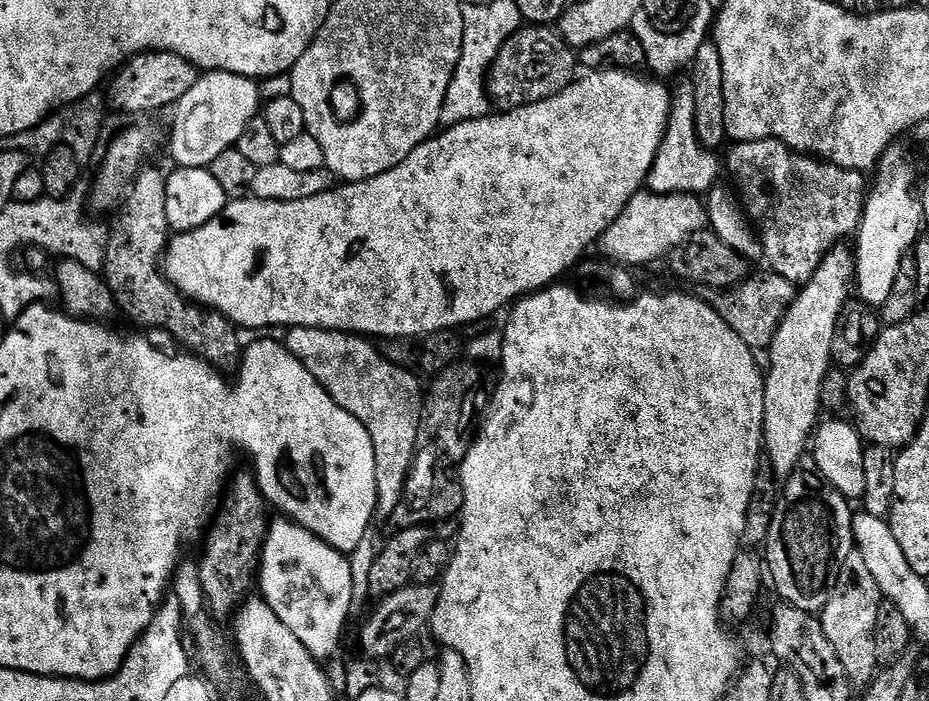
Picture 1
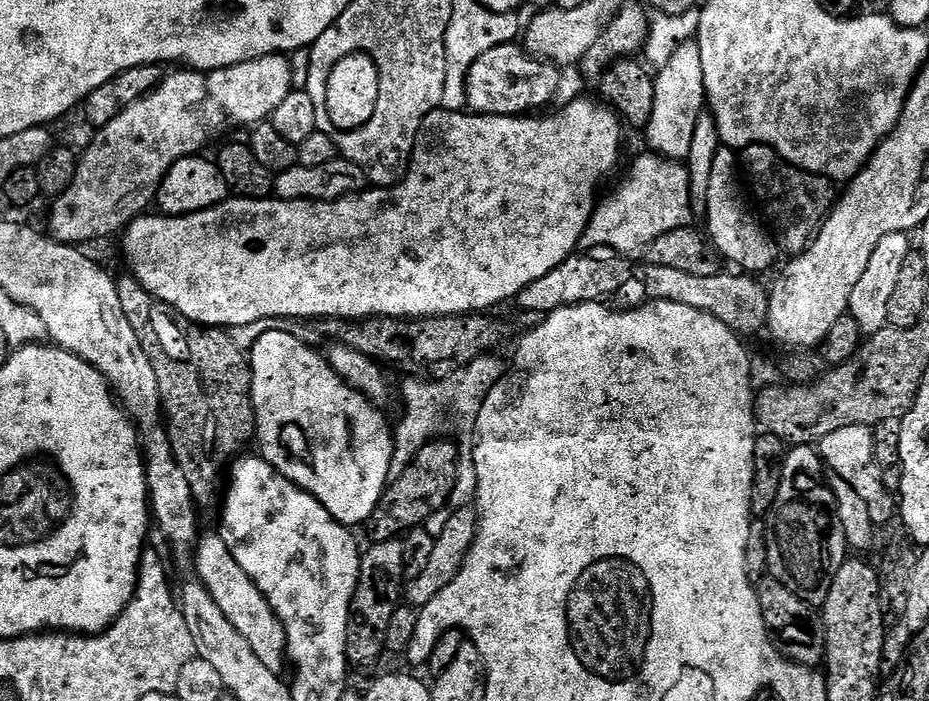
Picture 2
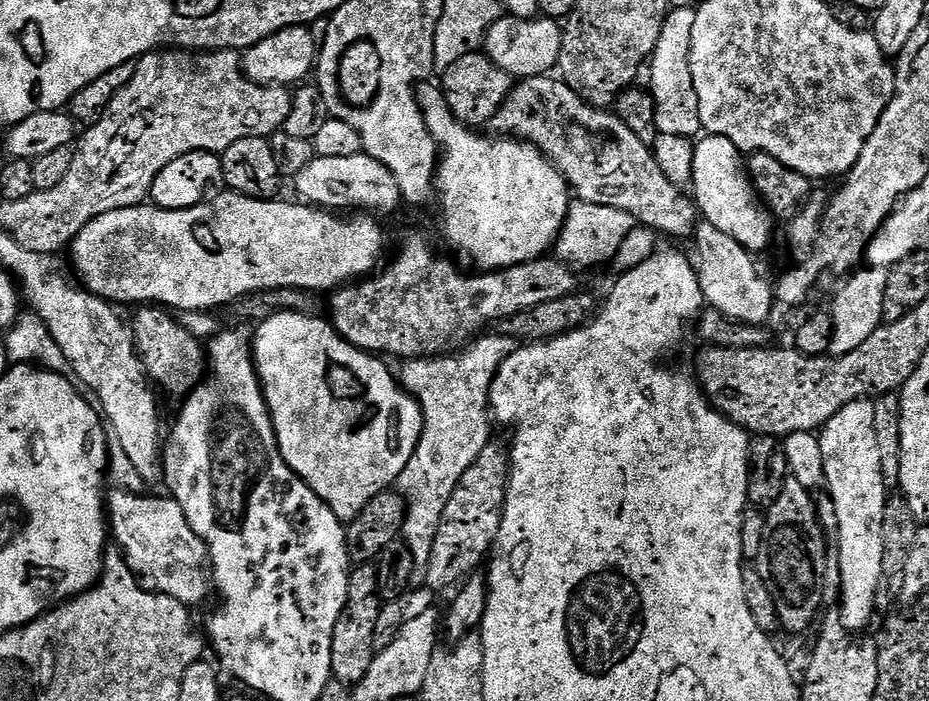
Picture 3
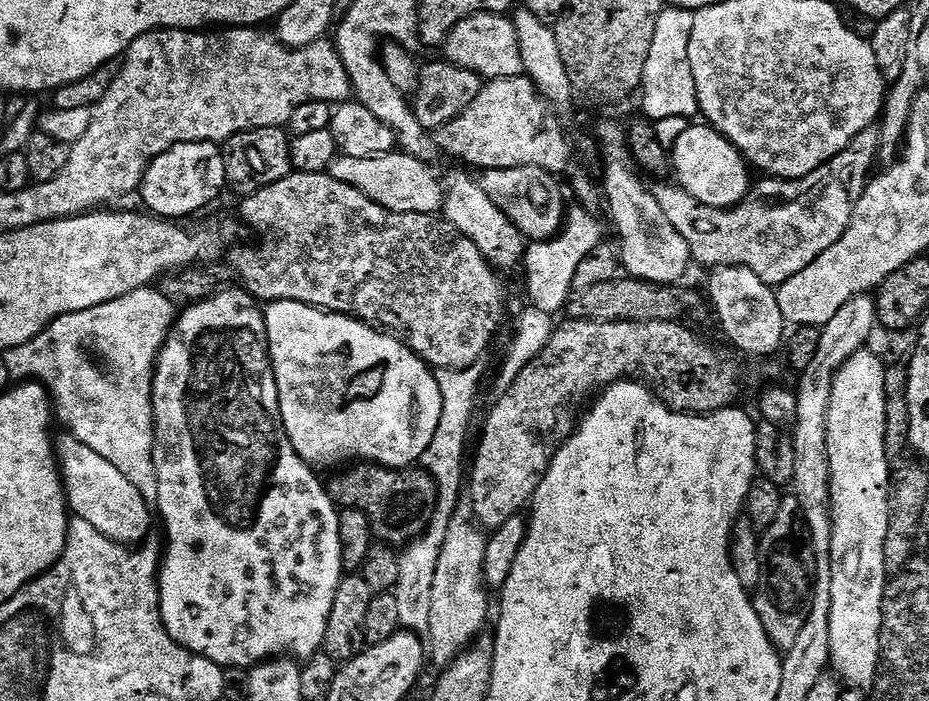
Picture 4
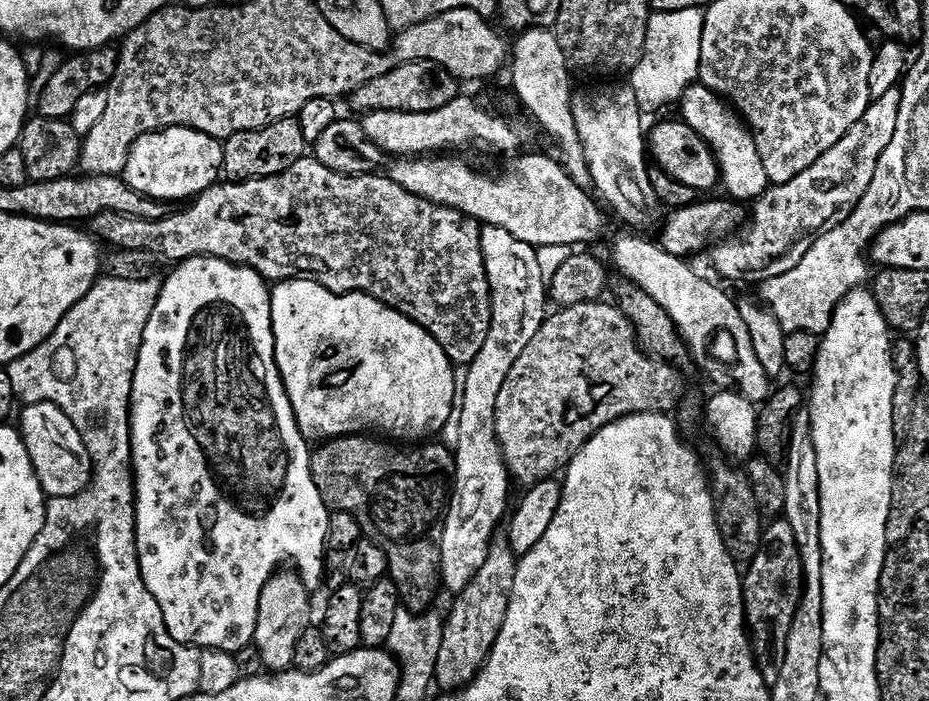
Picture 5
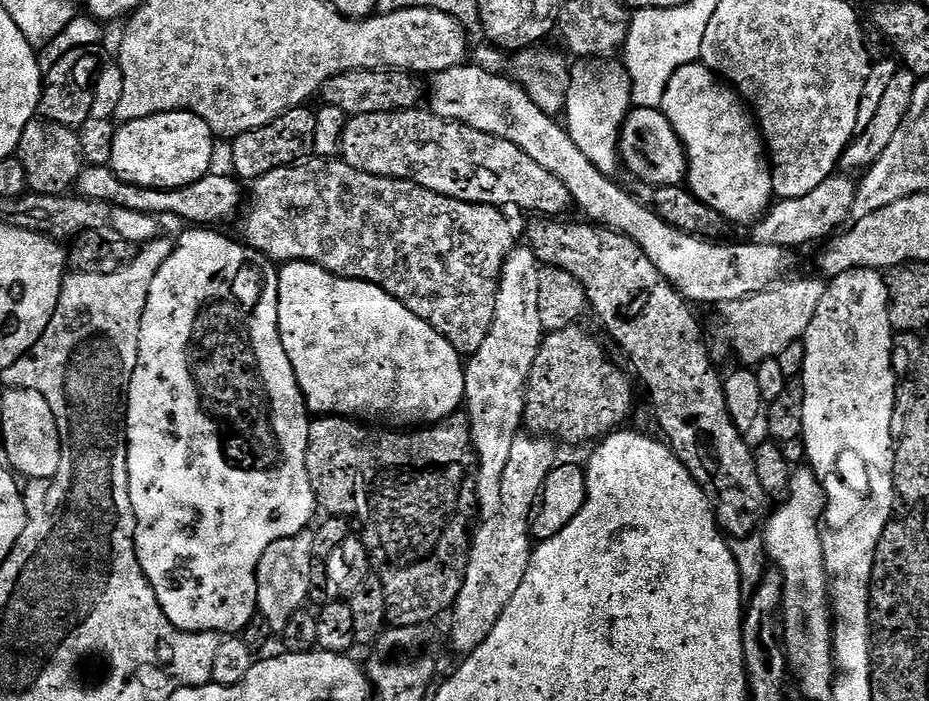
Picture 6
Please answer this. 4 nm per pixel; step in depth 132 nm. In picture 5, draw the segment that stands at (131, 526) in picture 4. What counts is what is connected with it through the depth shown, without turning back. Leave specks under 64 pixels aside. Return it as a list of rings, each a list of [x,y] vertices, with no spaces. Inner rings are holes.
[[[32,402],[25,408],[28,409],[18,421],[20,437],[26,442],[30,462],[45,497],[70,498],[82,494],[82,490],[86,490],[92,481],[92,463],[86,450],[86,442],[82,442],[82,434],[74,430],[74,422],[70,422],[70,418],[66,418],[66,414],[58,410],[58,406]]]

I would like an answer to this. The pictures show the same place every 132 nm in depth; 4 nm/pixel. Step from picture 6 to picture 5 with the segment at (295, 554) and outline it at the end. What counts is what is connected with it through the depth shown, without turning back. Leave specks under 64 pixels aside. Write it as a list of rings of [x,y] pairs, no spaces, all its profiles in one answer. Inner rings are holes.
[[[280,570],[271,576],[262,590],[262,598],[258,602],[258,626],[254,649],[260,655],[269,673],[287,672],[294,665],[294,650],[298,646],[298,638],[313,623],[312,604],[308,601],[310,589],[301,582],[299,575],[292,570]]]

